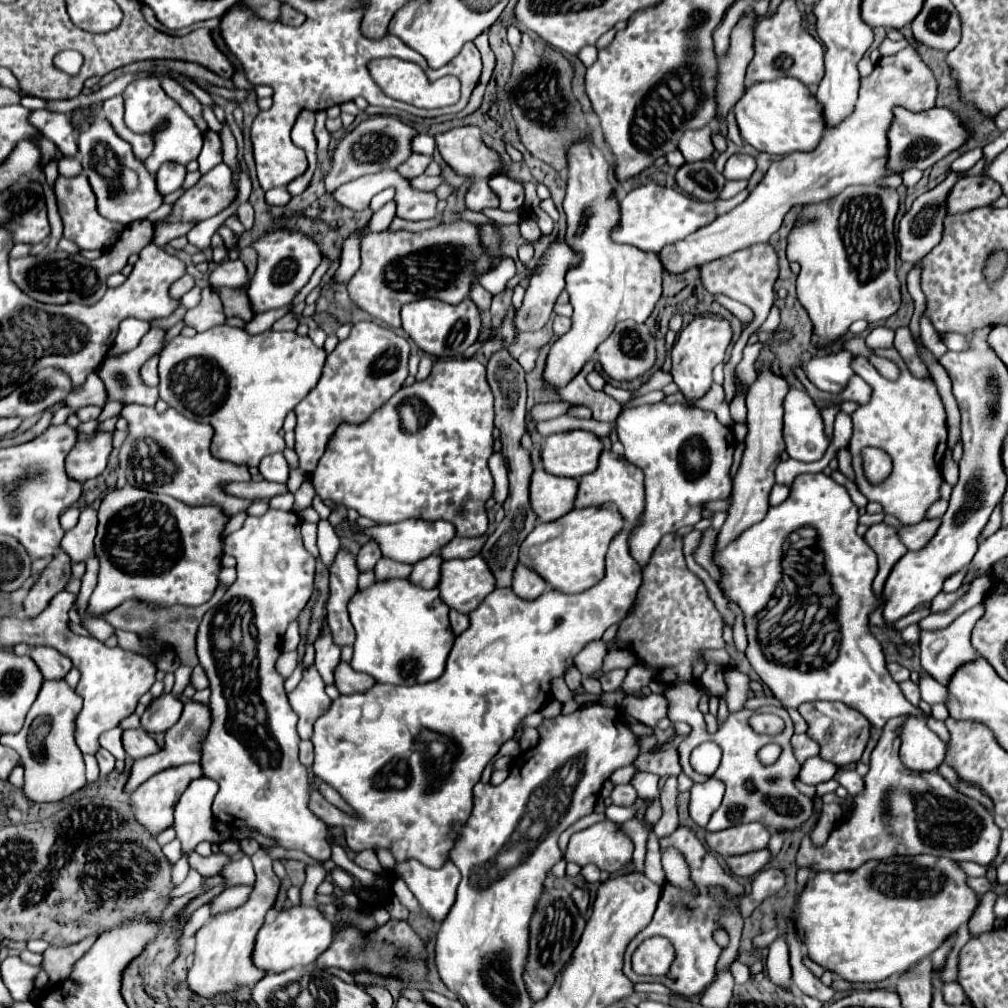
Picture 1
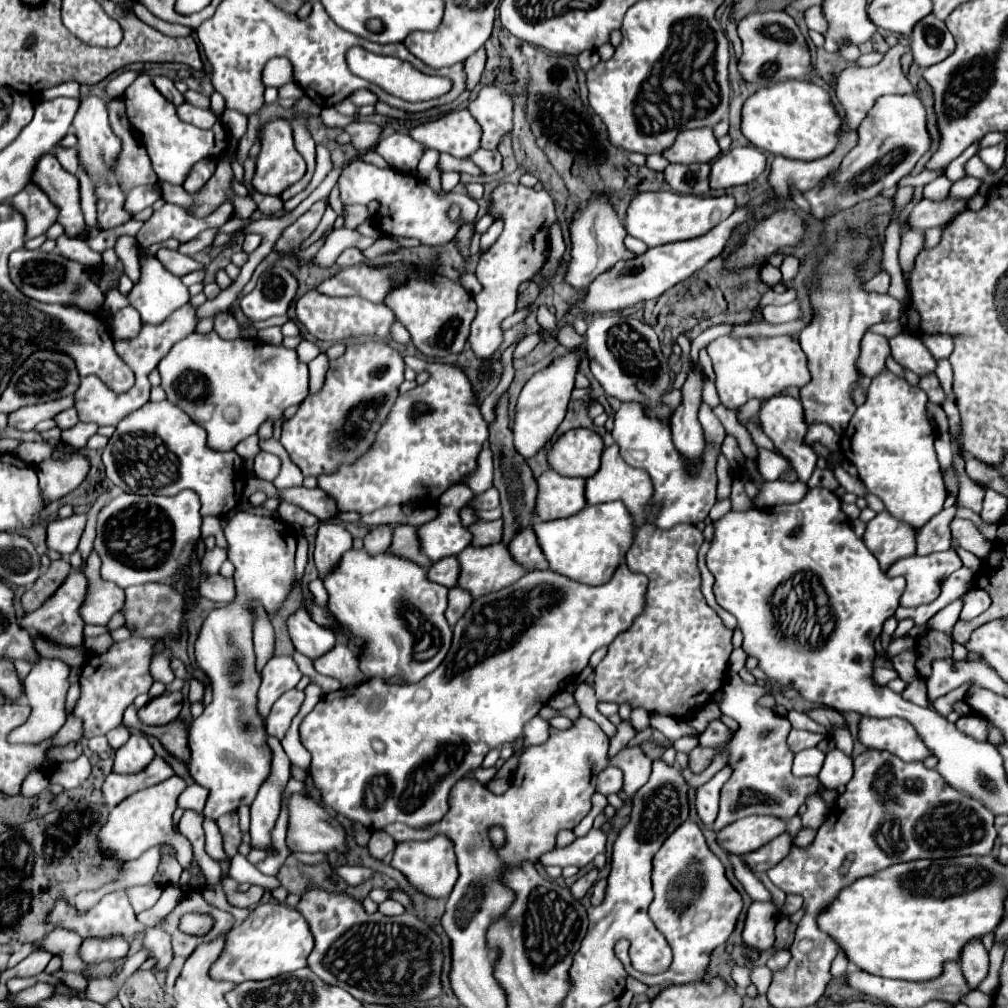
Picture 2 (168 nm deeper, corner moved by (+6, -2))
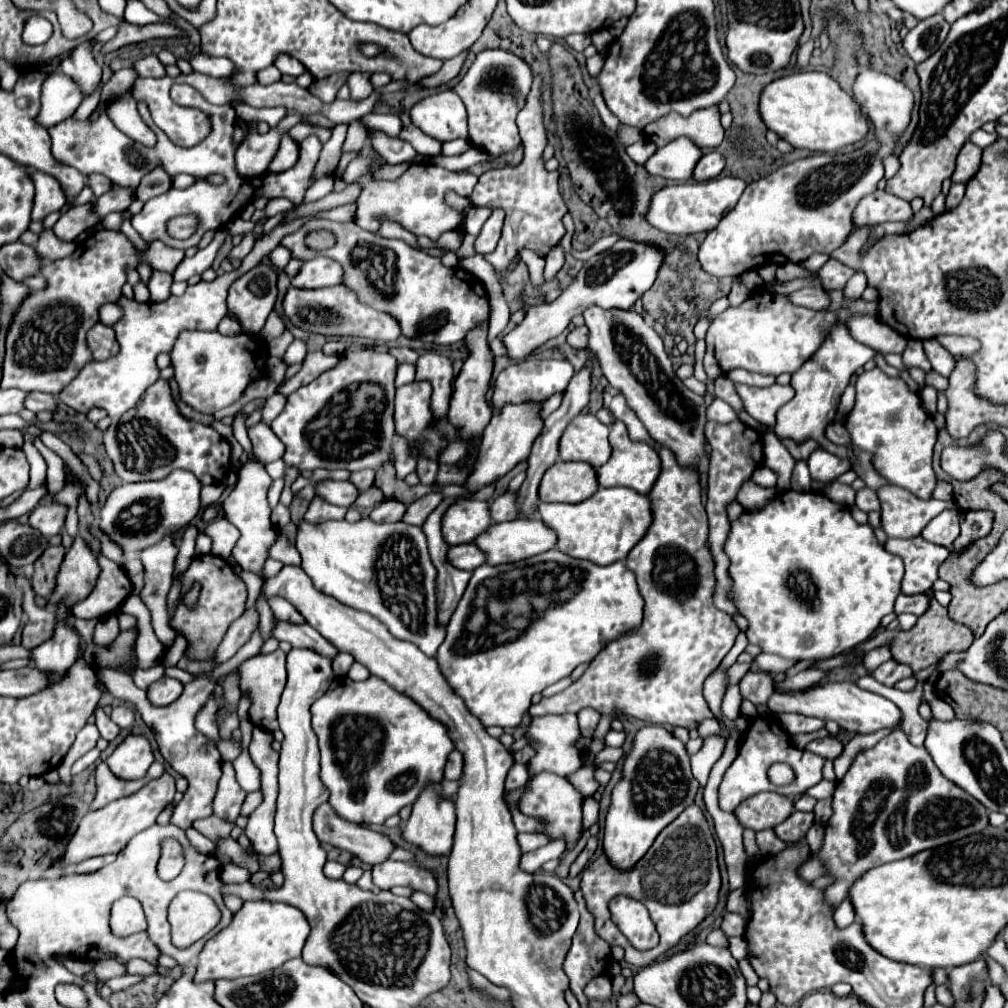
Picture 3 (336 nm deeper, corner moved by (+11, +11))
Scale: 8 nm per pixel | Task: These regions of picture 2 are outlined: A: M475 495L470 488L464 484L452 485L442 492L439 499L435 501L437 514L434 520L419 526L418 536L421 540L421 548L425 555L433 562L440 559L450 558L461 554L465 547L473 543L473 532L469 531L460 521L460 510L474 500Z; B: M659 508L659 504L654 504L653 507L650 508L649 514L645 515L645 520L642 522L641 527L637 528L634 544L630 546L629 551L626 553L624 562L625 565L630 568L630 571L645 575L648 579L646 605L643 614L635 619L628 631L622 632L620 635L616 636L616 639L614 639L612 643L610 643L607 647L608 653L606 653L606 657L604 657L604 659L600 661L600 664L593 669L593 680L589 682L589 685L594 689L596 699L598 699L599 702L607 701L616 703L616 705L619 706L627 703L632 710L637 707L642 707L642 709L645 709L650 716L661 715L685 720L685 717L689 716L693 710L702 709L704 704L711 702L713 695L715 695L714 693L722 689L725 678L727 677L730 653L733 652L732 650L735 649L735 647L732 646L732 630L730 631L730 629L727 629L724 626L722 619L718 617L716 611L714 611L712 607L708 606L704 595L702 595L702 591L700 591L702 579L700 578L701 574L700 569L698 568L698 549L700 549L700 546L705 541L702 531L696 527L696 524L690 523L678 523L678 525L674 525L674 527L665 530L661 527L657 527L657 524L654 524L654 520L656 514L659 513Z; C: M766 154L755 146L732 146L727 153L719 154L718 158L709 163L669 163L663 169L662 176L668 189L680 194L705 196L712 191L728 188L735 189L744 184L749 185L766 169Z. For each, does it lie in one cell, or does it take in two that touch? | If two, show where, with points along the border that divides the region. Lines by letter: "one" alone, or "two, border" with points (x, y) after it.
A: one
B: one
C: two, border (711, 164), (708, 176), (708, 184), (711, 191)

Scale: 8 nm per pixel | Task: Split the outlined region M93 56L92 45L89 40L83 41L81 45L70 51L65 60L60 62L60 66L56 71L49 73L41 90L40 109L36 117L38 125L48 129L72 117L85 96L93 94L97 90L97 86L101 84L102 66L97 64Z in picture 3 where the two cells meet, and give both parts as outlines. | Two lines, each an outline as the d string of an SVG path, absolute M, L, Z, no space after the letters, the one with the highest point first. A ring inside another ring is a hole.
M89 40L83 41L81 45L70 51L57 69L68 78L73 79L84 96L93 94L97 90L97 86L101 84L102 66L97 64L93 56Z
M52 71L41 90L36 123L45 129L72 117L85 98L73 79L60 71Z

